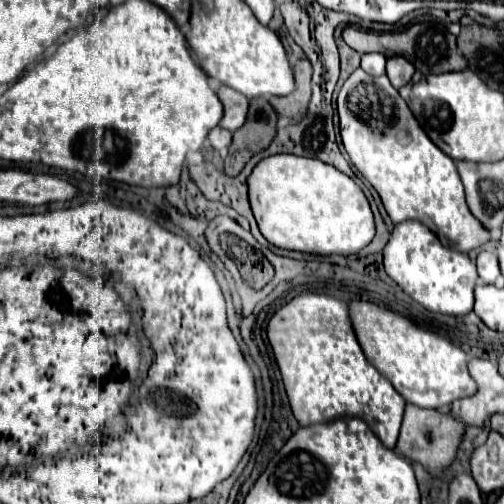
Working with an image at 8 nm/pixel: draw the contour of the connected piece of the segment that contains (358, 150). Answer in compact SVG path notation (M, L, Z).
M357 68L337 96L343 146L355 168L379 192L393 224L419 220L439 236L443 246L471 252L489 240L489 232L471 216L455 162L421 130L405 100L387 76L369 76Z

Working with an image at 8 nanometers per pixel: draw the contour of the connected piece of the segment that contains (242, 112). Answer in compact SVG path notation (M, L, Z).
M219 86L217 92L219 92L219 98L221 98L223 108L225 108L225 114L219 122L219 126L229 130L229 132L235 132L247 120L249 100L243 94L239 94L239 92L235 92L233 88L227 88L227 86Z

